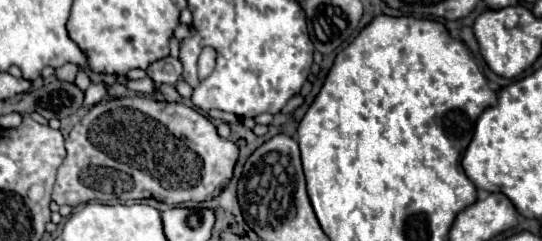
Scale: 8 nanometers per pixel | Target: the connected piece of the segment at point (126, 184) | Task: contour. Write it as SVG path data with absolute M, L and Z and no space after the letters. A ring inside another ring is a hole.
M142 96L104 100L92 106L68 134L66 150L68 156L58 168L58 178L52 192L52 200L58 206L80 206L92 200L126 204L142 198L154 198L168 206L180 206L188 200L210 200L230 184L240 152L232 140L218 134L216 126L200 110L184 106L182 102L164 102Z

